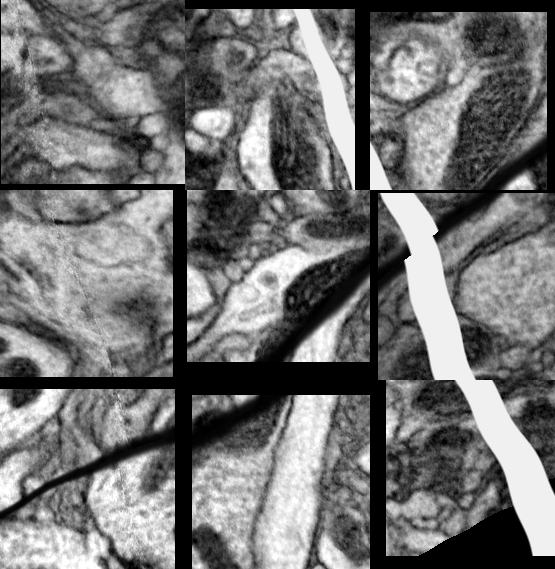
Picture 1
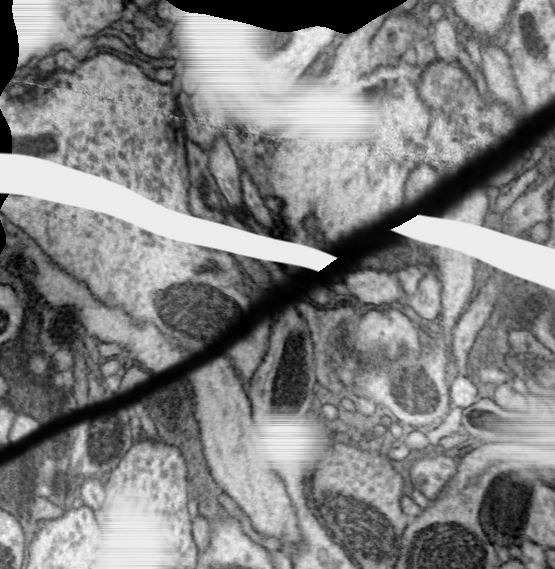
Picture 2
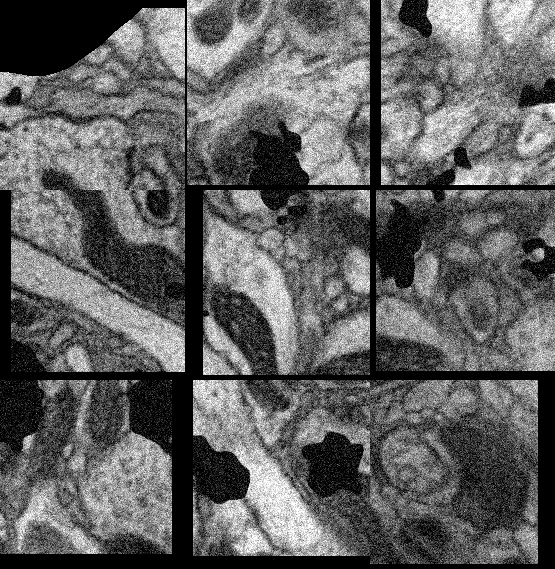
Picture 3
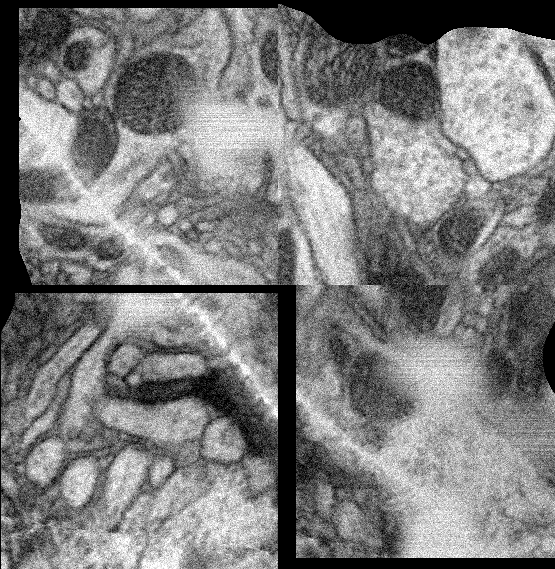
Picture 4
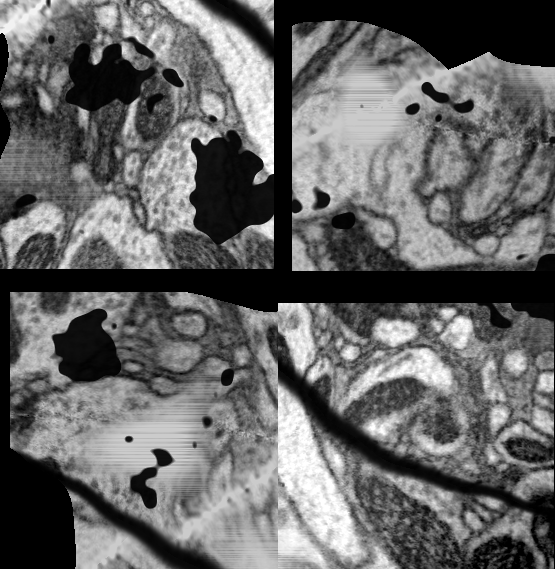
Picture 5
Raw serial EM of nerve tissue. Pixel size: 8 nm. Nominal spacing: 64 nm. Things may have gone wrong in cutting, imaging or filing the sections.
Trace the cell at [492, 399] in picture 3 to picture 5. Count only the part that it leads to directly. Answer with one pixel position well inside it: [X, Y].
[548, 423]

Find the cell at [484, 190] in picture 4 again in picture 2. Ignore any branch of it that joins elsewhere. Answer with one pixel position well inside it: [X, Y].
[93, 492]

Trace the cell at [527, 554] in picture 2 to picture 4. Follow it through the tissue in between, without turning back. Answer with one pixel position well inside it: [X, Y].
[68, 91]

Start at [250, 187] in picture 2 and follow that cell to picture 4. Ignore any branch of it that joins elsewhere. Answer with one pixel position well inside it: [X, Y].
[325, 500]

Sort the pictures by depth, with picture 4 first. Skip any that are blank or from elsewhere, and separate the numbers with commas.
4, 2, 5, 1, 3

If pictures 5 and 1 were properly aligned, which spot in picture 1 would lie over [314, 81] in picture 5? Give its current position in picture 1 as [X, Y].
[48, 322]

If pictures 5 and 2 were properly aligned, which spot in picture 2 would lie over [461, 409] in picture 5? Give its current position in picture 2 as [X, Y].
[432, 381]

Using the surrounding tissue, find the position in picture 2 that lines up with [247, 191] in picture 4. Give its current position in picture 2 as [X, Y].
[335, 468]

